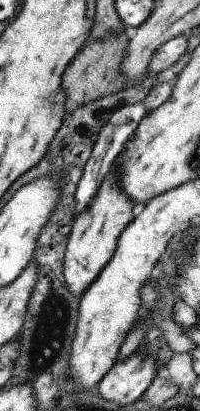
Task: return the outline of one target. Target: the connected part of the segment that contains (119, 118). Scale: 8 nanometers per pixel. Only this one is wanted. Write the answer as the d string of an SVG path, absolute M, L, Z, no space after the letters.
M140 100L139 102L134 102L134 104L125 103L113 110L108 121L99 129L96 141L94 141L90 155L84 164L80 179L76 184L76 191L74 192L76 214L84 213L88 209L90 201L94 199L94 193L98 193L98 185L102 183L102 179L106 177L106 173L111 171L127 139L133 135L136 126L145 115L146 107L144 107L144 103Z

